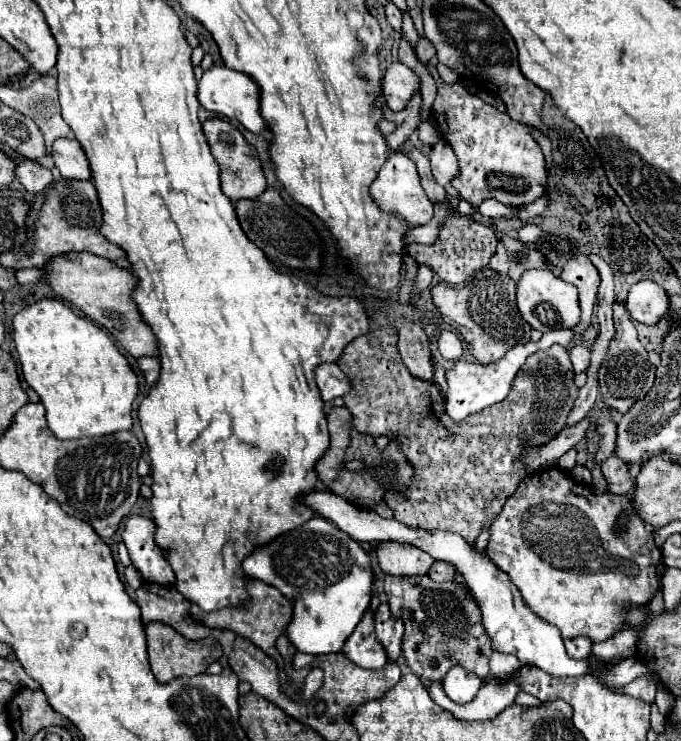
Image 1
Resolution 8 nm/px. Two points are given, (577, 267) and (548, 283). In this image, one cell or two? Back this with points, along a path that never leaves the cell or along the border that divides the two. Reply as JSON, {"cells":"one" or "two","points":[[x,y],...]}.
{"cells":"two","points":[[559,275],[563,281],[574,285],[578,289],[581,316],[578,325],[575,325],[572,329]]}

